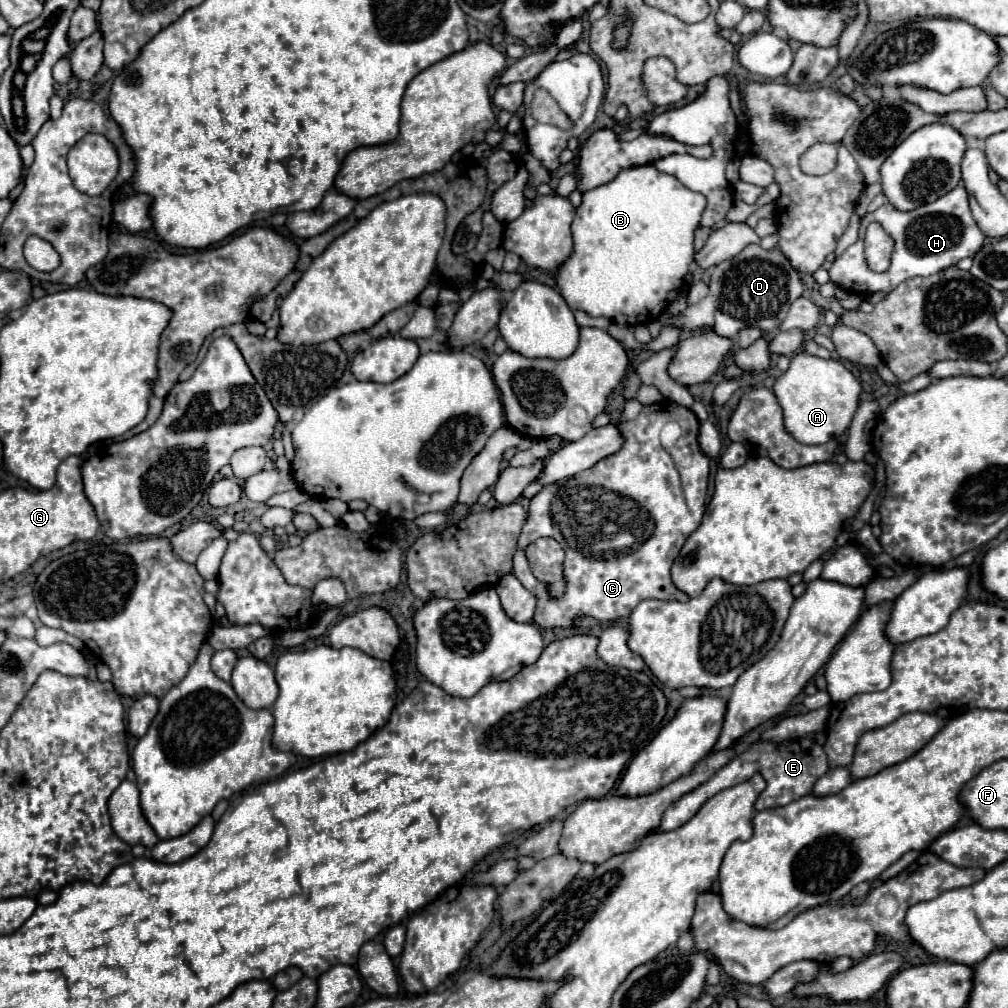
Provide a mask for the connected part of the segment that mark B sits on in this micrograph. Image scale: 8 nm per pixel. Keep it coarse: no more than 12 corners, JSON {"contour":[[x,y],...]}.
{"contour":[[652,163],[582,193],[558,269],[572,309],[646,323],[706,207]]}

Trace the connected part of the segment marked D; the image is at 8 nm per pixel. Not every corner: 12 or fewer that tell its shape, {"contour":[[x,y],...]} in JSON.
{"contour":[[778,247],[714,267],[692,329],[774,331],[804,285]]}

